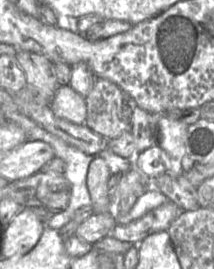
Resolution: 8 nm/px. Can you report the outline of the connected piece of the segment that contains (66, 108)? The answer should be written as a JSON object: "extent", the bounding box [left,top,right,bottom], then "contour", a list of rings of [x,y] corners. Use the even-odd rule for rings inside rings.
{"extent":[50,85,86,124],"contour":[[[70,85],[58,86],[51,99],[50,107],[59,118],[75,124],[85,124],[86,98],[73,90]]]}

